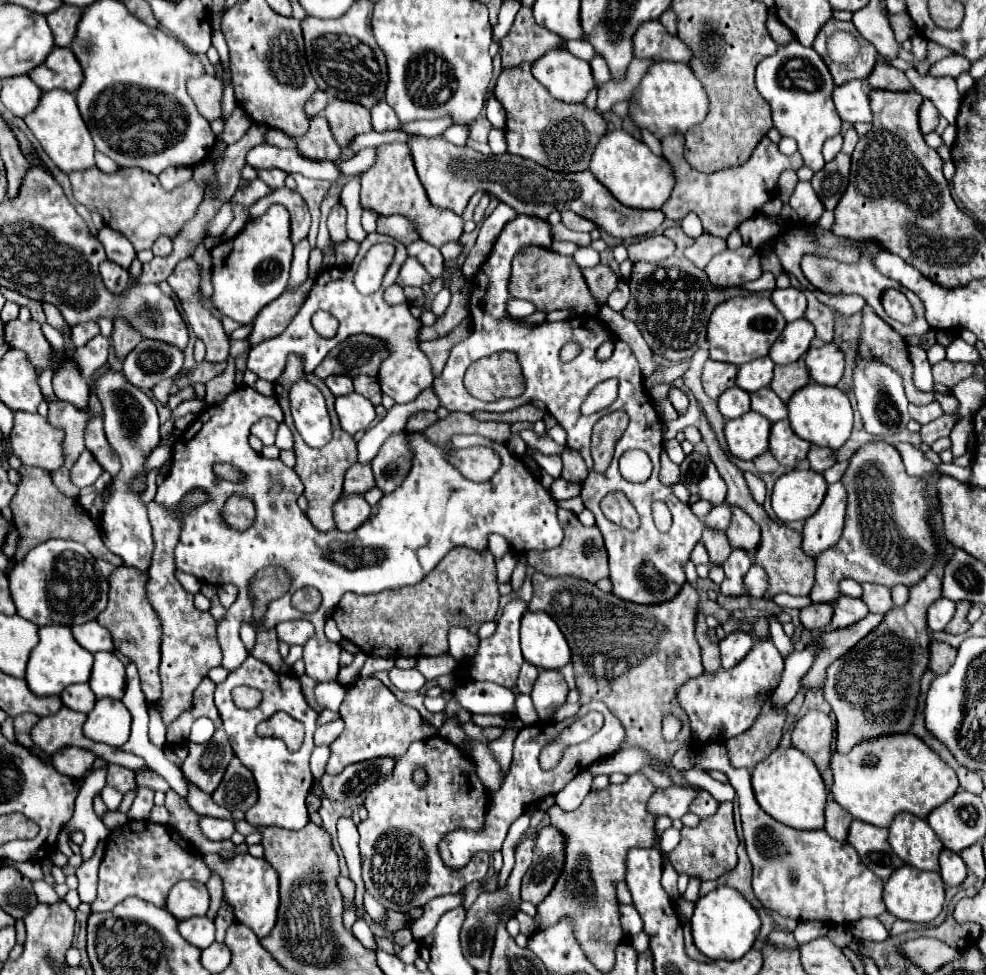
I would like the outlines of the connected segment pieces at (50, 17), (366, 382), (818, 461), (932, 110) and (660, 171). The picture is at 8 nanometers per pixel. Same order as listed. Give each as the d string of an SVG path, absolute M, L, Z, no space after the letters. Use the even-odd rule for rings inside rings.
M63 4L55 12L49 12L45 18L47 18L47 24L49 24L51 32L53 32L55 44L57 46L69 46L73 36L75 36L77 22L81 18L81 8Z
M355 376L353 378L353 384L355 384L355 392L357 394L363 394L375 406L381 404L381 388L379 388L377 378L371 378L371 376Z
M811 446L807 460L811 464L811 470L815 472L825 472L835 464L835 450L831 448L821 448L821 446Z
M923 100L921 108L919 108L919 126L921 126L921 132L927 134L927 132L933 132L935 126L939 122L939 112L937 108L933 106L931 100Z
M623 130L607 132L599 140L589 170L621 204L627 204L631 208L661 208L675 186L671 166L665 160L657 158L643 142L635 140L631 134Z

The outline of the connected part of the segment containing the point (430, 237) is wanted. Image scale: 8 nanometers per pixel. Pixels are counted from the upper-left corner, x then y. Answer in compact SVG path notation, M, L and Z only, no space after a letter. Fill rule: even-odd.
M403 142L381 144L377 148L375 164L361 174L361 206L381 216L405 216L409 222L415 224L419 236L437 248L445 242L459 240L459 236L463 234L463 218L459 214L445 208L437 208L429 202L425 188L417 178L409 146Z

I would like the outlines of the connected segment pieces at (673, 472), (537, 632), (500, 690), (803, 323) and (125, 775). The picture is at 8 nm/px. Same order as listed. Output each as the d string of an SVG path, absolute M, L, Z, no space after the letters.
M665 450L661 452L661 472L659 472L659 480L661 480L665 486L671 486L671 484L679 482L679 466L675 466L675 464L669 460L669 456L667 456Z
M525 612L521 620L521 650L529 664L559 670L571 660L571 650L555 620L545 612Z
M465 682L453 688L461 708L473 714L515 714L514 693L493 682Z
M801 318L801 320L789 322L781 332L779 340L775 340L775 344L771 346L769 358L775 360L775 364L791 364L809 350L809 342L813 340L813 336L815 336L815 330L809 320Z
M109 764L109 768L107 768L107 784L109 786L115 786L123 794L127 790L135 790L133 770L127 770L127 768L117 766L117 764Z

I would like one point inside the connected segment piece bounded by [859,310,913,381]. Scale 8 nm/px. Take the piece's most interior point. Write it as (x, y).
(883, 341)

